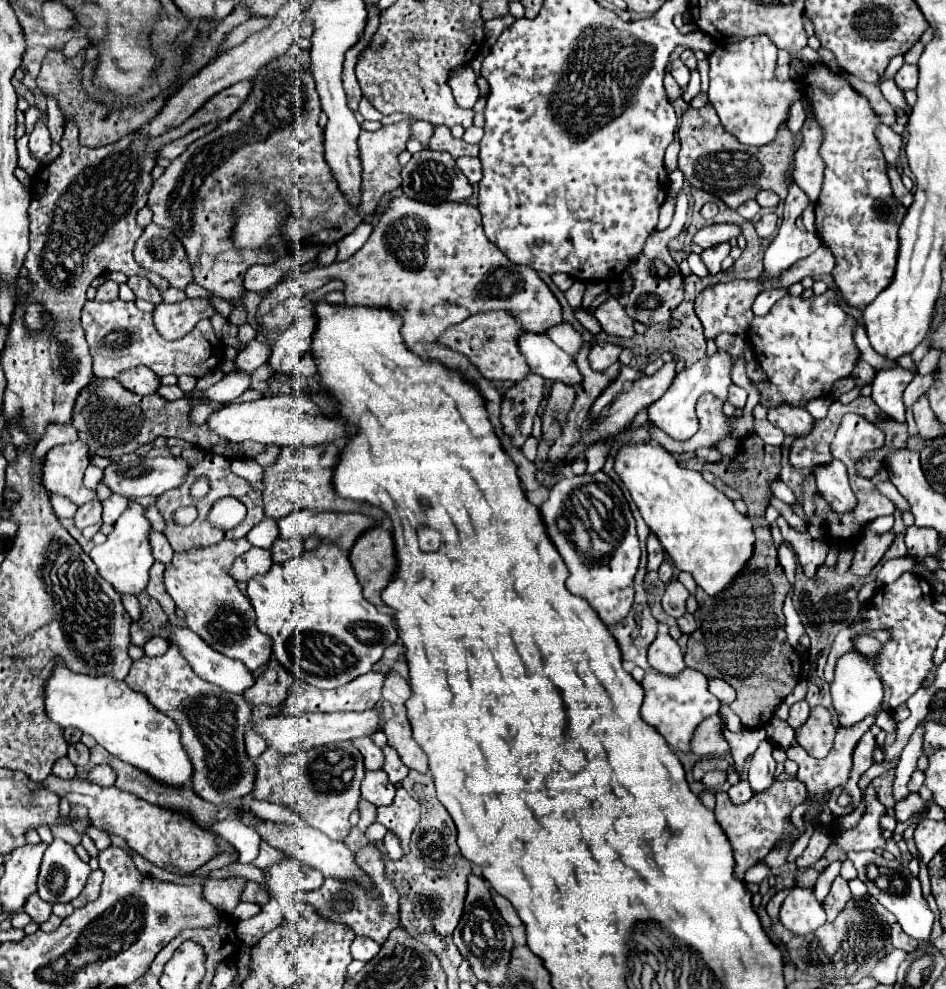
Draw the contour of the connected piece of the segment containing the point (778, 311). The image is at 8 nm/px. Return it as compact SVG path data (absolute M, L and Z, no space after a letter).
M826 289L826 293L808 299L802 295L784 295L774 303L768 315L754 317L748 337L768 377L768 383L754 383L760 389L760 403L766 409L780 403L802 407L808 399L830 395L834 383L842 377L850 377L860 361L854 331L856 319L844 311L834 289Z

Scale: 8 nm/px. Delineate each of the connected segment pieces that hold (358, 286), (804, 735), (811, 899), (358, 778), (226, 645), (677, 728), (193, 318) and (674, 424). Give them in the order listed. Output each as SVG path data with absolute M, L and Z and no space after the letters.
M406 195L396 197L390 201L386 211L380 217L380 223L374 227L372 235L364 243L360 251L356 251L346 261L334 261L328 267L314 267L308 272L302 272L298 277L286 279L272 287L260 301L256 311L256 323L270 331L280 333L290 327L292 319L296 319L296 309L302 303L308 303L306 295L320 289L332 279L340 279L348 285L348 305L374 305L374 307L388 307L402 315L402 337L408 347L418 341L432 343L446 331L448 327L464 321L466 317L482 311L510 311L518 323L534 333L542 333L548 327L562 321L562 309L552 291L546 283L538 277L532 267L522 267L518 263L510 263L506 255L494 243L490 243L482 231L480 213L474 205L468 203L440 203L440 205L426 205L410 199Z
M812 707L808 721L796 729L796 741L812 757L826 757L834 741L834 733L836 727L832 723L830 711L826 707Z
M792 887L780 907L780 923L794 935L808 935L826 923L826 913L812 891Z
M340 745L338 751L302 751L290 755L266 749L254 765L258 769L252 791L254 799L286 805L330 839L344 841L352 827L348 817L354 811L354 805L358 805L360 783L364 777L364 763L358 749Z
M226 539L210 547L192 547L190 551L174 553L172 561L164 569L164 585L176 607L186 613L186 625L198 637L202 637L222 655L238 659L250 671L254 671L268 663L272 643L262 631L258 631L254 609L230 575L234 559L246 553L250 547L252 545L246 539Z
M686 667L682 675L662 675L658 671L648 671L642 679L642 687L646 691L642 705L642 719L658 729L658 733L666 739L666 743L676 751L690 751L690 739L702 719L708 715L716 715L720 709L720 701L708 691L708 677L702 671Z
M184 299L172 305L168 303L156 305L152 319L158 333L164 339L174 341L184 337L192 327L196 327L200 319L208 319L212 315L214 315L214 309L208 303L208 299Z
M716 351L714 355L706 355L702 357L698 363L686 367L684 371L676 373L674 377L674 383L668 387L668 391L650 405L648 409L648 419L652 423L656 423L662 431L670 433L670 437L674 439L690 439L696 431L698 431L698 423L696 423L696 413L694 413L694 405L698 401L698 397L702 393L712 393L716 395L718 399L722 399L726 403L726 395L728 395L728 387L732 385L732 379L730 379L730 373L732 373L732 367L734 367L734 361L732 361L732 355L726 353L726 351Z

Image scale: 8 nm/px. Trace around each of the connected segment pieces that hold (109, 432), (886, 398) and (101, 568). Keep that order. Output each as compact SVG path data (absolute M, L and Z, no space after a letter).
M92 377L90 383L80 391L80 395L74 403L72 427L78 431L78 439L82 439L88 445L90 453L108 457L112 461L118 461L124 453L134 453L138 447L152 443L158 435L184 439L196 447L200 447L202 451L216 453L216 455L226 455L228 447L230 447L228 459L242 457L242 447L248 447L248 449L244 449L244 457L254 457L256 453L260 453L264 449L264 445L258 445L258 443L232 445L226 439L212 433L206 425L200 425L200 427L190 425L188 411L190 411L188 399L166 401L158 393L142 397L132 391L126 391L116 379Z
M892 367L892 369L880 369L872 381L874 403L880 407L880 411L888 413L892 419L901 423L906 421L902 393L912 377L914 377L912 371Z
M130 501L126 511L118 517L118 521L114 523L112 533L108 535L108 539L102 545L96 545L88 555L92 557L92 561L98 567L98 573L112 583L112 587L118 593L130 593L130 595L138 595L144 591L146 583L148 583L148 571L154 563L152 557L152 547L148 541L148 533L152 531L150 521L146 519L146 507L140 503Z

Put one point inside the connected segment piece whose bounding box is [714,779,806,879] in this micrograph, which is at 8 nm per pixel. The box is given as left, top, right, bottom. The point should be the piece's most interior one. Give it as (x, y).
(754, 828)

